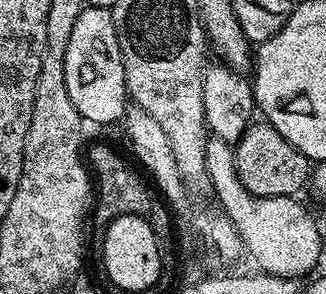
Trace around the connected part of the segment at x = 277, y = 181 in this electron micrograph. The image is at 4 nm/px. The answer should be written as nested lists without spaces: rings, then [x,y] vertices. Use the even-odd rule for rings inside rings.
[[[252,123],[234,142],[235,170],[244,187],[258,197],[295,197],[298,189],[308,184],[309,162],[307,157],[281,131],[266,123]]]

